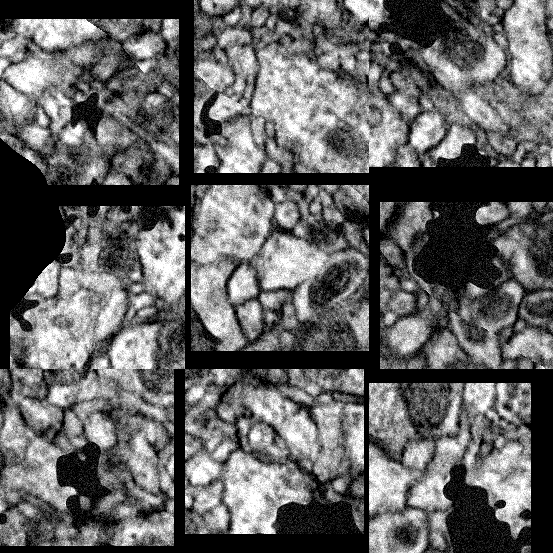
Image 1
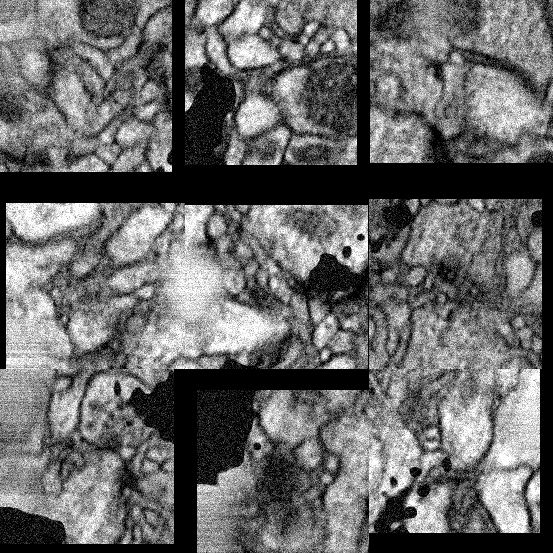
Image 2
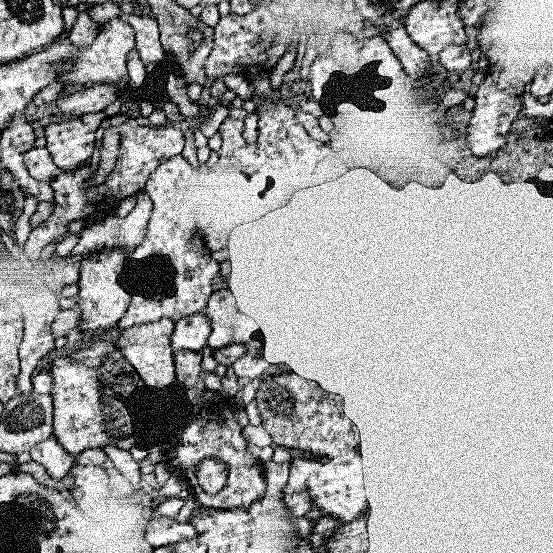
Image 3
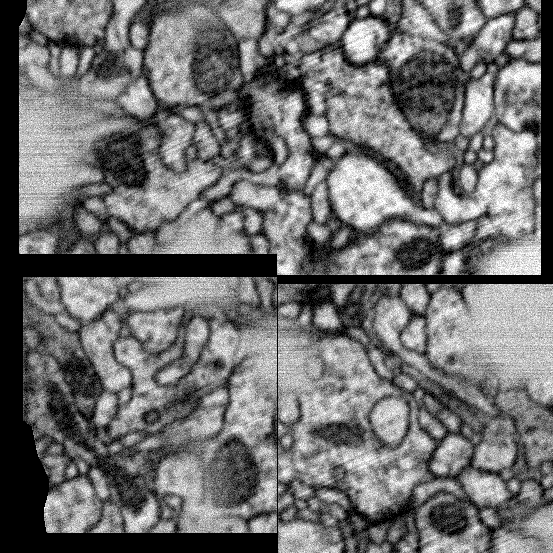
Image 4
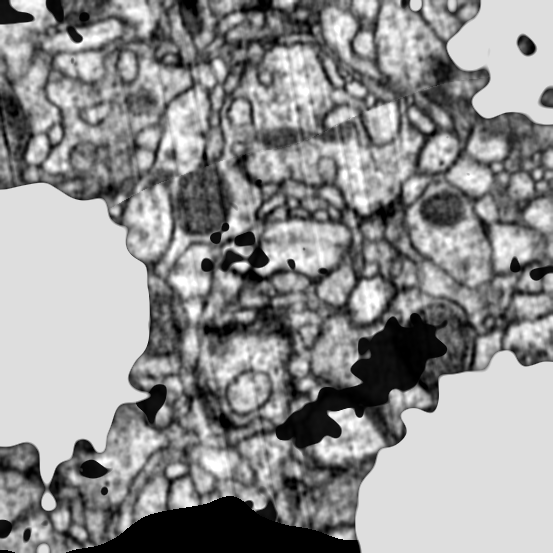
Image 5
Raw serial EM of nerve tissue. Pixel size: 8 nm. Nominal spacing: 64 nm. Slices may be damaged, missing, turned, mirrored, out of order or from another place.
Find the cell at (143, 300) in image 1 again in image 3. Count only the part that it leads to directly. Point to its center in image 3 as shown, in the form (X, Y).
(68, 321)

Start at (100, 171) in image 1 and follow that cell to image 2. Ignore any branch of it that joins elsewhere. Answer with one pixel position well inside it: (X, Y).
(57, 368)

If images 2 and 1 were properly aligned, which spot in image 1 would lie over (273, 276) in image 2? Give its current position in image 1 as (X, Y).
(327, 208)

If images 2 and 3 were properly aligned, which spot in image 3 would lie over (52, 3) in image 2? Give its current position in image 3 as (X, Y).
(69, 408)

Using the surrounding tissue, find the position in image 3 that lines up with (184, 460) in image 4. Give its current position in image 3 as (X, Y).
(107, 267)

